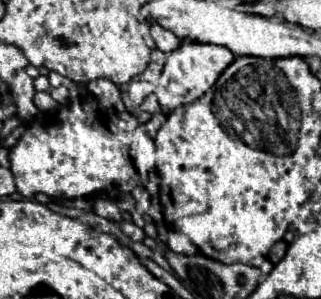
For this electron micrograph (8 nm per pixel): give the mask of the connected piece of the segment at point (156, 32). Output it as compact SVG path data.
M152 24L150 26L150 36L154 38L154 42L156 42L156 48L158 50L162 50L162 52L170 52L170 50L174 50L178 44L180 44L180 38L176 38L170 30L164 30L160 24Z

